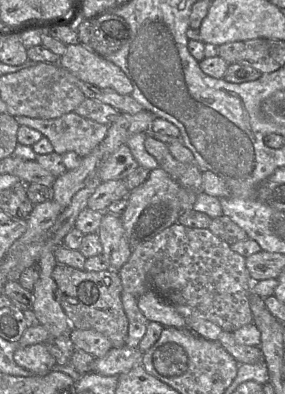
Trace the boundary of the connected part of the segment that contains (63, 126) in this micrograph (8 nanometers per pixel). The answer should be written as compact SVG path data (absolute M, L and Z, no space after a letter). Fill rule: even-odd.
M69 112L55 119L16 116L20 125L35 129L47 137L54 152L73 151L82 158L97 148L107 135L108 126Z

